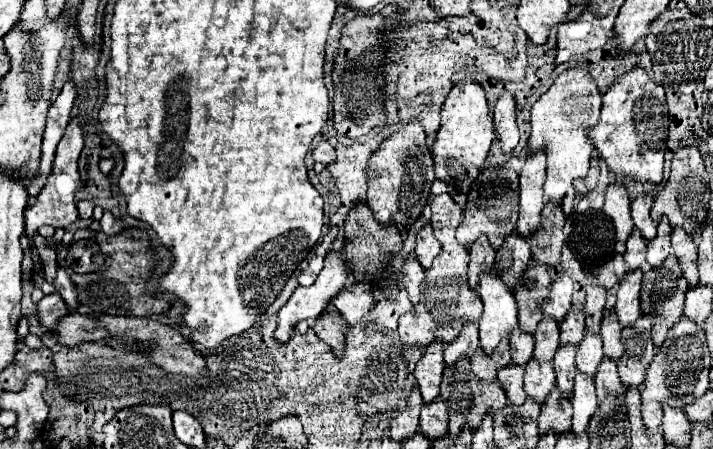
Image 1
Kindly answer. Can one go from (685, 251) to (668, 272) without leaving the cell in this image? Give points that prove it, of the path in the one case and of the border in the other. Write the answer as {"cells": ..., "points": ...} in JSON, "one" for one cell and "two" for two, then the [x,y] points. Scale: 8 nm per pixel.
{"cells":"two","points":[[672,254],[675,255],[675,257],[679,260],[681,271],[683,272],[684,278],[686,279],[689,288]]}

